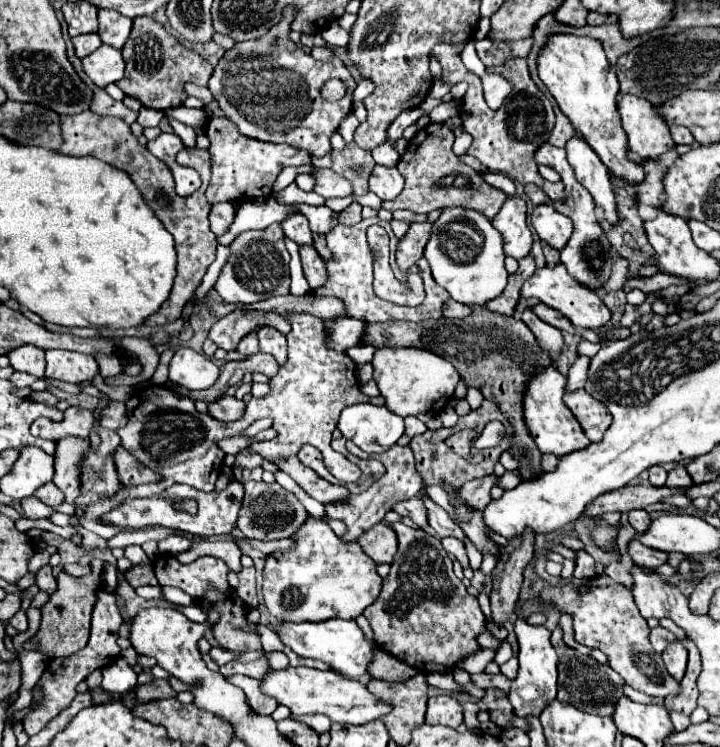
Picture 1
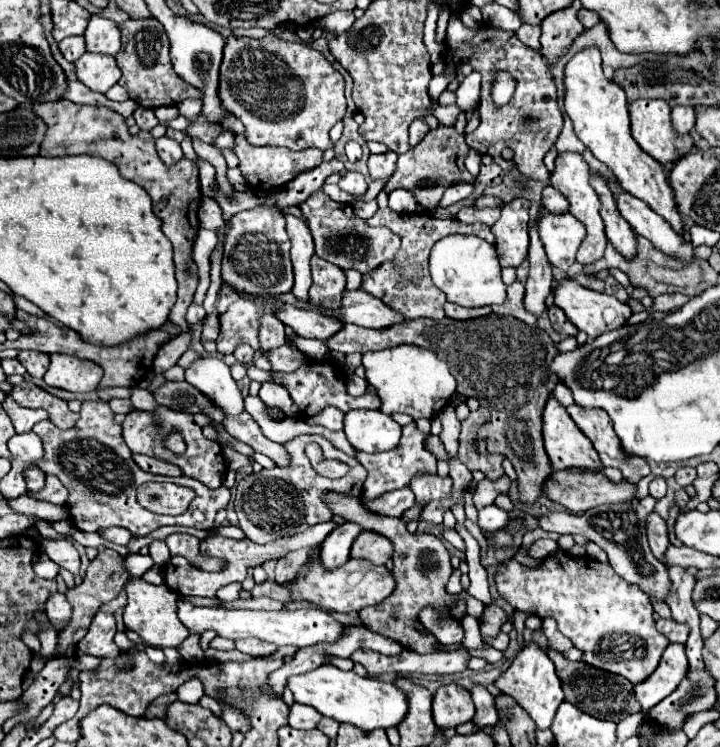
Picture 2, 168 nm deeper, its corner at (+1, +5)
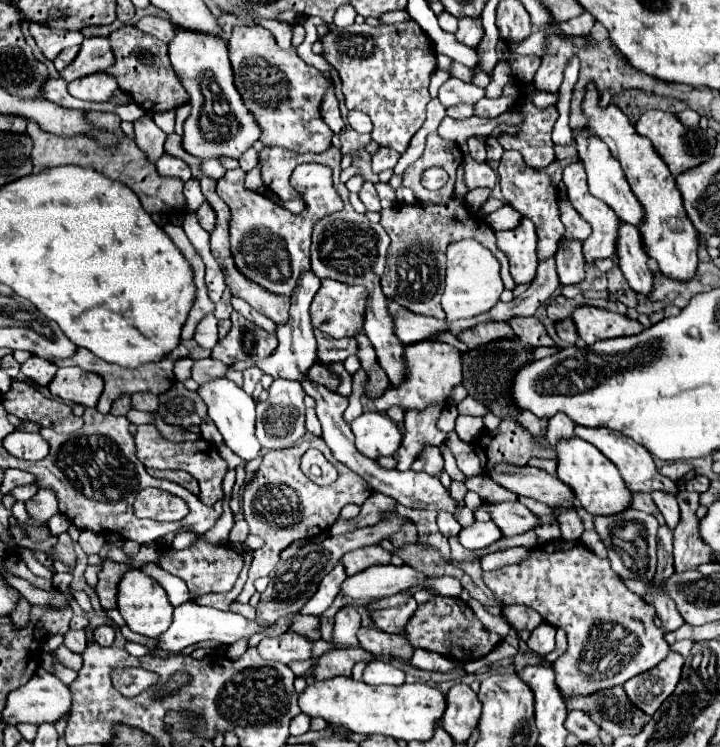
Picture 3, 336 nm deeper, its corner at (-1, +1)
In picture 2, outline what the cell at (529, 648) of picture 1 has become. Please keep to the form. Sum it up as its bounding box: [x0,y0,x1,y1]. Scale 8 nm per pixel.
[496,644,564,730]

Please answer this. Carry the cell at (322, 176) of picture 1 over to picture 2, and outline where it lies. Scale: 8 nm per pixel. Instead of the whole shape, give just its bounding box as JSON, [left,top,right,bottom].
[338,172,368,196]

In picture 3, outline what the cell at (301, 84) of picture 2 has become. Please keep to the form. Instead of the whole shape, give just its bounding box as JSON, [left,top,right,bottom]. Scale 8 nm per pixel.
[228,26,334,154]

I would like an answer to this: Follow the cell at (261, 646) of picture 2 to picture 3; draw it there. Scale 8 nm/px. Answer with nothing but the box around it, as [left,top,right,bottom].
[258,634,310,664]

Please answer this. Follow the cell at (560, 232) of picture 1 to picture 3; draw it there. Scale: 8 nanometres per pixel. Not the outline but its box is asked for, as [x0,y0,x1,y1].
[554,238,584,284]

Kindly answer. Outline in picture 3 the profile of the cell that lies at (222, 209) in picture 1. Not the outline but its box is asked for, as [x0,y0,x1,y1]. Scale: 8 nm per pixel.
[196,202,216,232]

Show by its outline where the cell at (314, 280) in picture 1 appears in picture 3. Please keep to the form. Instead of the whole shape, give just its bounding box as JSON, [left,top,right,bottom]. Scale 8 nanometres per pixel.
[312,278,366,338]

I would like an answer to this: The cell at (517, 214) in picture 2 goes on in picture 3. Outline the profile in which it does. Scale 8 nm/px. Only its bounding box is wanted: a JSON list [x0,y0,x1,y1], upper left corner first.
[496,218,536,284]

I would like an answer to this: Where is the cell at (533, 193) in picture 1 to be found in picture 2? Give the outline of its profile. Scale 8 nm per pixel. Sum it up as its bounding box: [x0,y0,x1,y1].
[542,186,568,214]

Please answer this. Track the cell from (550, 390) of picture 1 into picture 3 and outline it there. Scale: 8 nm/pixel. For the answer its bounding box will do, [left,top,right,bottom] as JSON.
[554,436,630,516]

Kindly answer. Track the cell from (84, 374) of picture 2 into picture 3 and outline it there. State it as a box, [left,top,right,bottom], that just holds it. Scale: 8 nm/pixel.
[48,366,104,406]

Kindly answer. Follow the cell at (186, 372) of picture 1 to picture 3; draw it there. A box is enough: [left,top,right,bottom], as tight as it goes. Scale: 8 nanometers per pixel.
[198,378,260,460]

